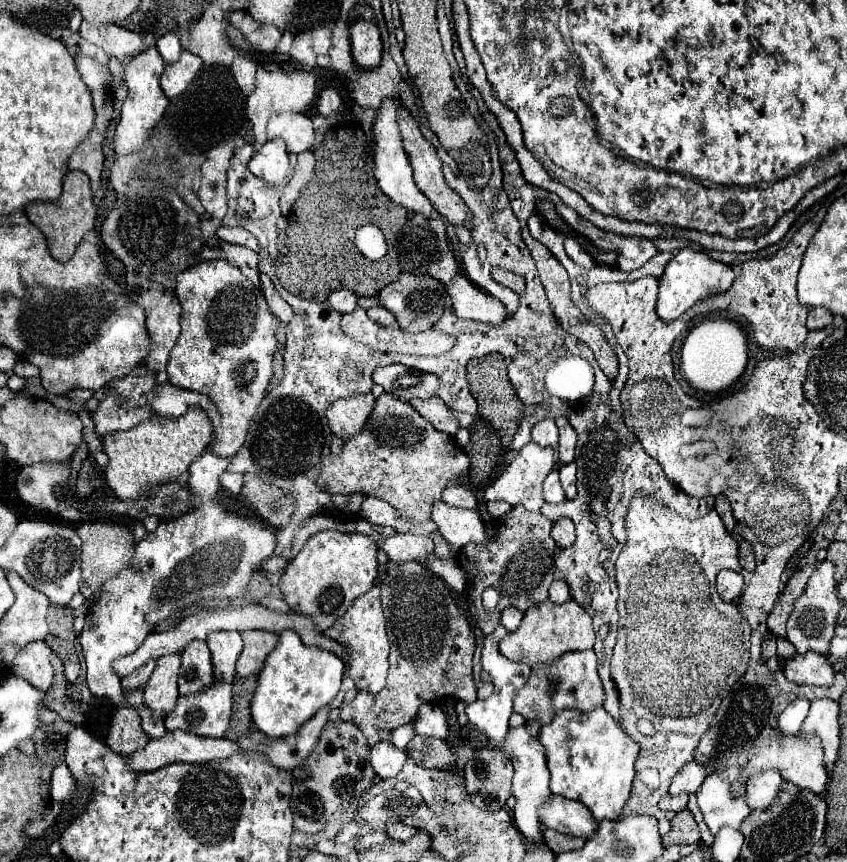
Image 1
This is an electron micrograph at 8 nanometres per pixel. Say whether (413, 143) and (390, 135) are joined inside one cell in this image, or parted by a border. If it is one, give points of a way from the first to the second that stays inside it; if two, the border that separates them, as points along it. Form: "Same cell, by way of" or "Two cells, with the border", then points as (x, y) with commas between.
Two cells, with the border (394, 99), (398, 107), (398, 124), (402, 135), (403, 147), (409, 156), (414, 180)

